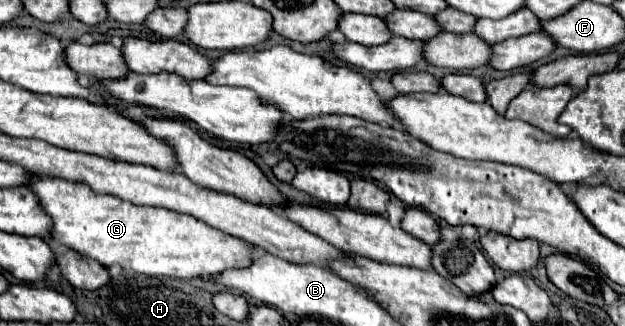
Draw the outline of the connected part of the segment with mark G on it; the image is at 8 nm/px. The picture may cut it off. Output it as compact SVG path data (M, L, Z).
M34 176L30 188L54 220L54 240L102 266L120 264L146 276L204 278L220 274L226 268L244 268L252 260L248 242L210 228L194 216L166 208L136 206L110 194L96 194L86 182Z

